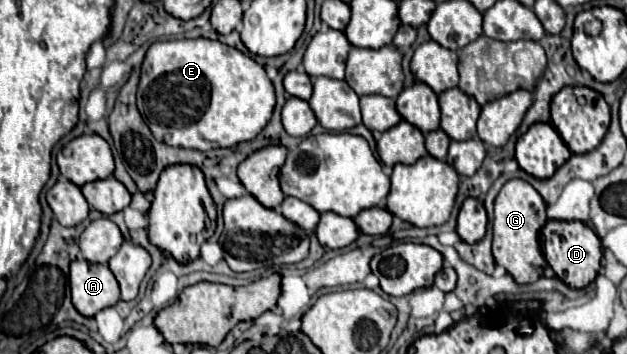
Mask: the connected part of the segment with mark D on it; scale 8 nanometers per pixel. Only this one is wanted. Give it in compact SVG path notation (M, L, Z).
M547 221L541 229L541 245L547 263L555 271L555 275L569 285L571 289L585 289L589 283L595 281L601 269L601 241L595 231L581 221Z

